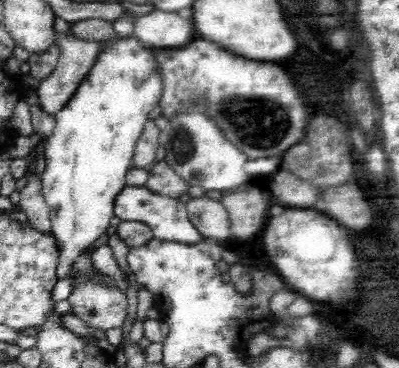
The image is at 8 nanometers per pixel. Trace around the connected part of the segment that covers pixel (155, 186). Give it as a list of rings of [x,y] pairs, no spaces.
[[[164,160],[157,162],[156,166],[148,171],[144,186],[156,195],[168,196],[172,199],[178,199],[189,191],[189,185]]]

